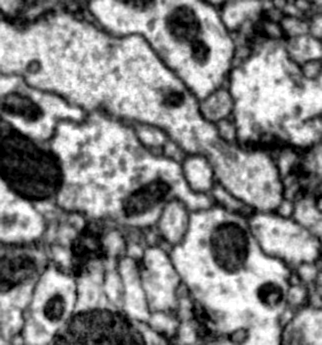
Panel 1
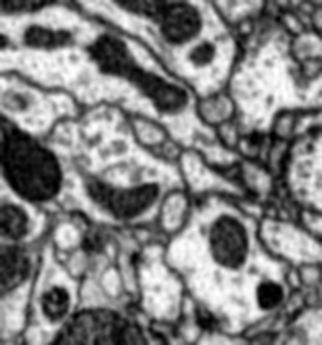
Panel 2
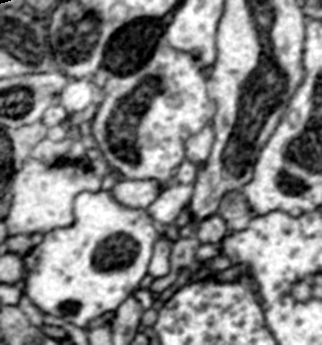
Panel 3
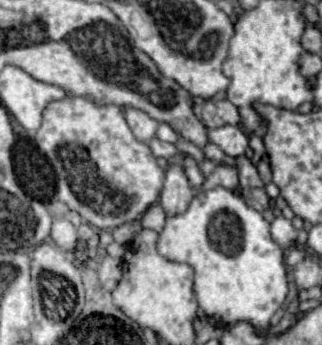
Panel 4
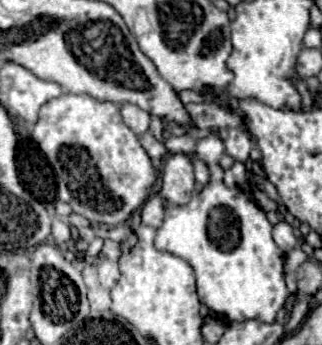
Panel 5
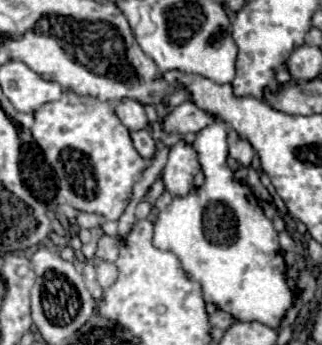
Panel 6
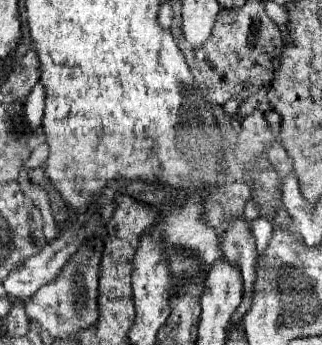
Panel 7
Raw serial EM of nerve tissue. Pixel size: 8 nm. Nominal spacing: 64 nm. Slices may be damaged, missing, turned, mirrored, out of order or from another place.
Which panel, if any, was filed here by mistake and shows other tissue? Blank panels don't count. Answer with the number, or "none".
7

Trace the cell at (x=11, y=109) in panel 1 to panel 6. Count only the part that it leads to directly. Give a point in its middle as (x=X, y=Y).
(x=22, y=87)

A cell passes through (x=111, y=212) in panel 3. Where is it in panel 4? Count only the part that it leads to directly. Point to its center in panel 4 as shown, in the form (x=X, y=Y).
(x=240, y=276)

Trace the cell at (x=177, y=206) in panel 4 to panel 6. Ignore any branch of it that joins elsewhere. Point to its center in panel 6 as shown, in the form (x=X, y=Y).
(x=183, y=166)

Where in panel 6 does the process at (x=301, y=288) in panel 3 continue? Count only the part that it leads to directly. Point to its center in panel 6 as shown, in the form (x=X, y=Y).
(x=305, y=63)

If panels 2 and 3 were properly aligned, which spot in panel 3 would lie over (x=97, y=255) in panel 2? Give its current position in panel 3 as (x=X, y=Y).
(x=65, y=131)

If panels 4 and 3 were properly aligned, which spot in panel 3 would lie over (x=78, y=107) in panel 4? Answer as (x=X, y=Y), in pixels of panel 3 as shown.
(x=203, y=76)

